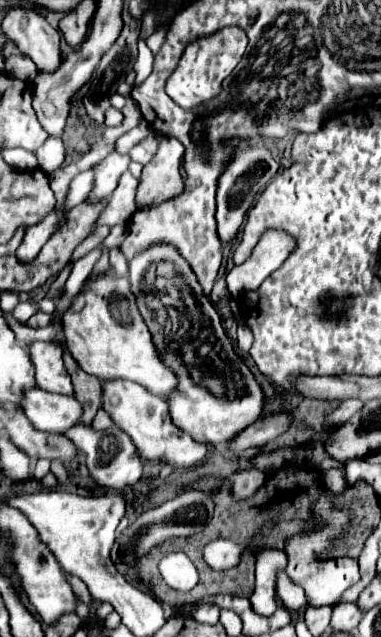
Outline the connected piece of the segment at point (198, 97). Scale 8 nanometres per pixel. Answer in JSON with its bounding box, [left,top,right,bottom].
[165,26,247,110]

